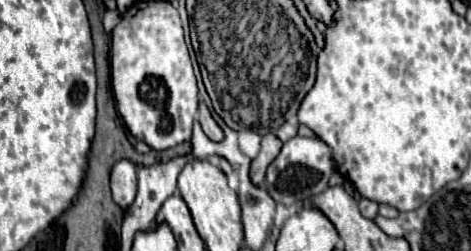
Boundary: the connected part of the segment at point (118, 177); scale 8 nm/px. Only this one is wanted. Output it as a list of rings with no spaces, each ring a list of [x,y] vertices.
[[[120,160],[114,164],[112,174],[110,174],[110,182],[112,182],[112,198],[120,208],[128,208],[134,198],[136,198],[136,190],[138,190],[138,178],[136,178],[136,166],[130,160]]]

